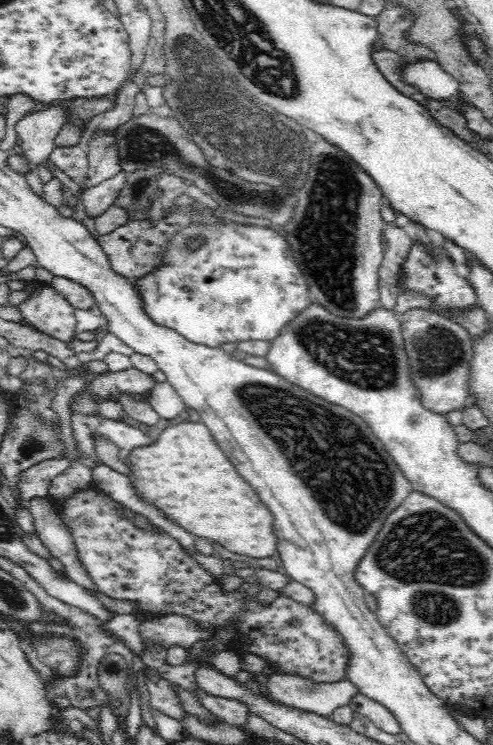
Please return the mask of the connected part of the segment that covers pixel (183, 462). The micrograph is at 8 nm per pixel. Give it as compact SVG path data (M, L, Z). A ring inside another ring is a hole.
M178 420L162 426L162 430L154 440L129 452L127 463L131 468L130 476L138 495L158 506L166 516L188 532L204 535L206 539L218 542L228 550L239 554L255 558L274 554L277 536L271 510L260 499L244 475L240 474L240 470L234 468L226 451L202 421Z

